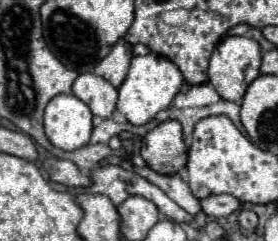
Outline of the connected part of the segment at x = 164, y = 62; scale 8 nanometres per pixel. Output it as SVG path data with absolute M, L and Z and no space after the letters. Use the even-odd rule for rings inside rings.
M147 53L143 57L133 57L129 73L127 73L123 85L119 87L117 109L127 117L127 121L131 125L145 125L151 119L155 119L155 115L159 111L169 109L171 101L181 91L181 85L183 85L183 75L173 61L169 61L161 55L155 55L155 53Z

